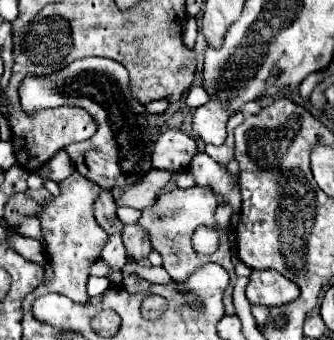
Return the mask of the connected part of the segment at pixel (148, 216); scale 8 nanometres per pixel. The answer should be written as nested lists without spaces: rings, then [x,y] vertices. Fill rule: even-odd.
[[[193,186],[193,188],[187,188],[187,190],[175,188],[175,190],[159,194],[155,206],[143,210],[143,216],[139,218],[139,224],[151,234],[153,250],[157,250],[163,256],[163,268],[169,272],[169,276],[175,282],[183,282],[191,272],[195,272],[199,266],[203,266],[207,262],[221,264],[231,276],[229,292],[227,292],[227,300],[225,300],[225,314],[235,314],[233,300],[231,300],[231,290],[233,290],[233,284],[237,280],[237,274],[235,274],[233,264],[231,264],[231,244],[229,244],[227,234],[223,230],[219,230],[219,248],[211,256],[201,256],[193,250],[193,232],[195,232],[197,226],[209,226],[209,228],[217,230],[217,224],[213,220],[215,208],[217,208],[217,196],[209,188],[199,188],[199,186]]]

